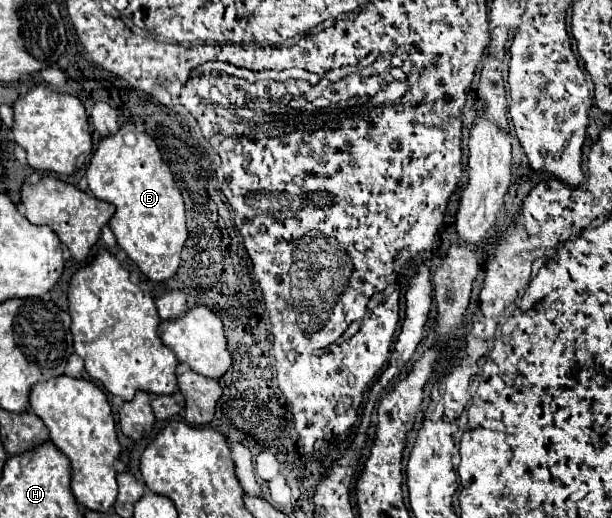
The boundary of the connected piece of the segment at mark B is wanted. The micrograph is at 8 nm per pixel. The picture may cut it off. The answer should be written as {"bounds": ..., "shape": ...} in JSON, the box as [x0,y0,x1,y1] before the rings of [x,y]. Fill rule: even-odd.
{"bounds":[85,121,187,281],"shape":[[[131,121],[117,133],[101,137],[85,177],[95,197],[115,205],[115,215],[109,219],[109,227],[115,233],[117,245],[149,279],[163,281],[173,277],[181,263],[181,249],[187,239],[185,205],[153,137],[139,131]]]}

